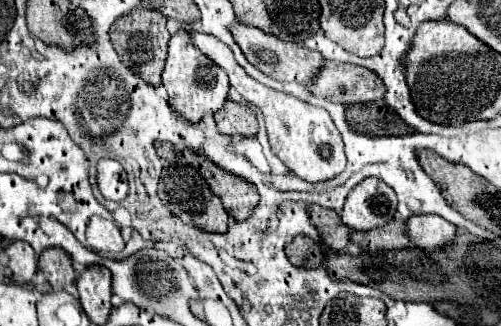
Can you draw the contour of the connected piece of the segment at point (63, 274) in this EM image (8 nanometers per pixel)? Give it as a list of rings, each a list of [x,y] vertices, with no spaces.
[[[47,248],[39,254],[39,270],[53,290],[65,290],[75,282],[71,258],[61,248]]]

